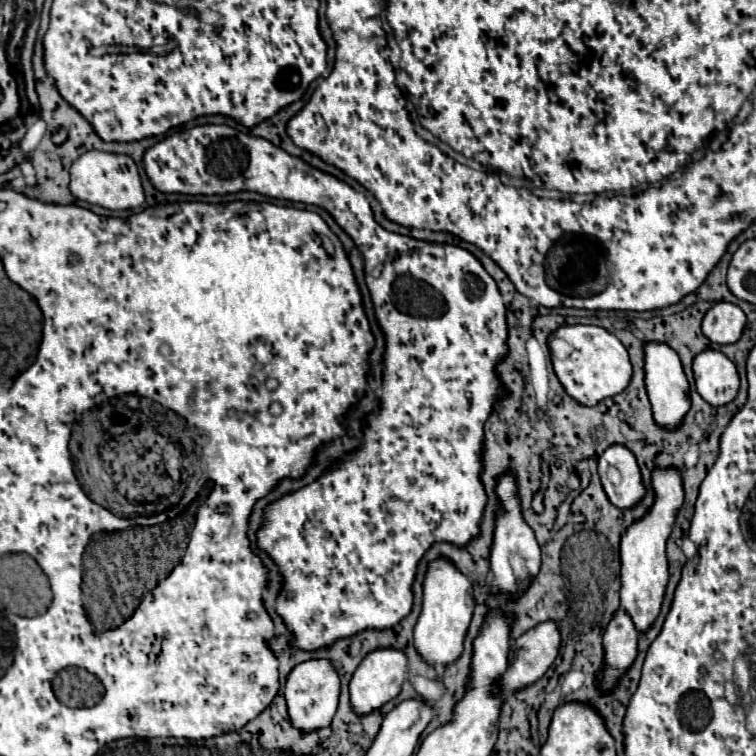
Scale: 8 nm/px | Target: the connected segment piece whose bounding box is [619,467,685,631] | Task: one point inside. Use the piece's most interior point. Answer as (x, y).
(644, 576)

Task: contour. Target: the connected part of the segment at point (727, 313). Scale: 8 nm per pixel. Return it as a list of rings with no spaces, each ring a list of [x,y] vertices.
[[[717,301],[703,317],[703,333],[713,343],[735,343],[745,327],[745,313],[727,301]]]

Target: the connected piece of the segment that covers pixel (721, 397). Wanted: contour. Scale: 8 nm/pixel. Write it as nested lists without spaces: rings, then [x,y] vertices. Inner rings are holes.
[[[705,349],[693,359],[697,393],[711,405],[719,407],[735,399],[739,375],[735,363],[715,349]]]

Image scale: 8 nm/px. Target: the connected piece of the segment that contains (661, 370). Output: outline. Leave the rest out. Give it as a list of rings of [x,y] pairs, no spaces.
[[[649,341],[643,345],[645,351],[645,389],[653,407],[653,417],[659,425],[673,429],[681,423],[681,419],[685,417],[685,413],[689,411],[691,403],[689,403],[689,383],[687,377],[683,373],[681,367],[681,359],[677,355],[677,351],[673,347],[669,347],[667,343],[657,343],[657,341]]]

